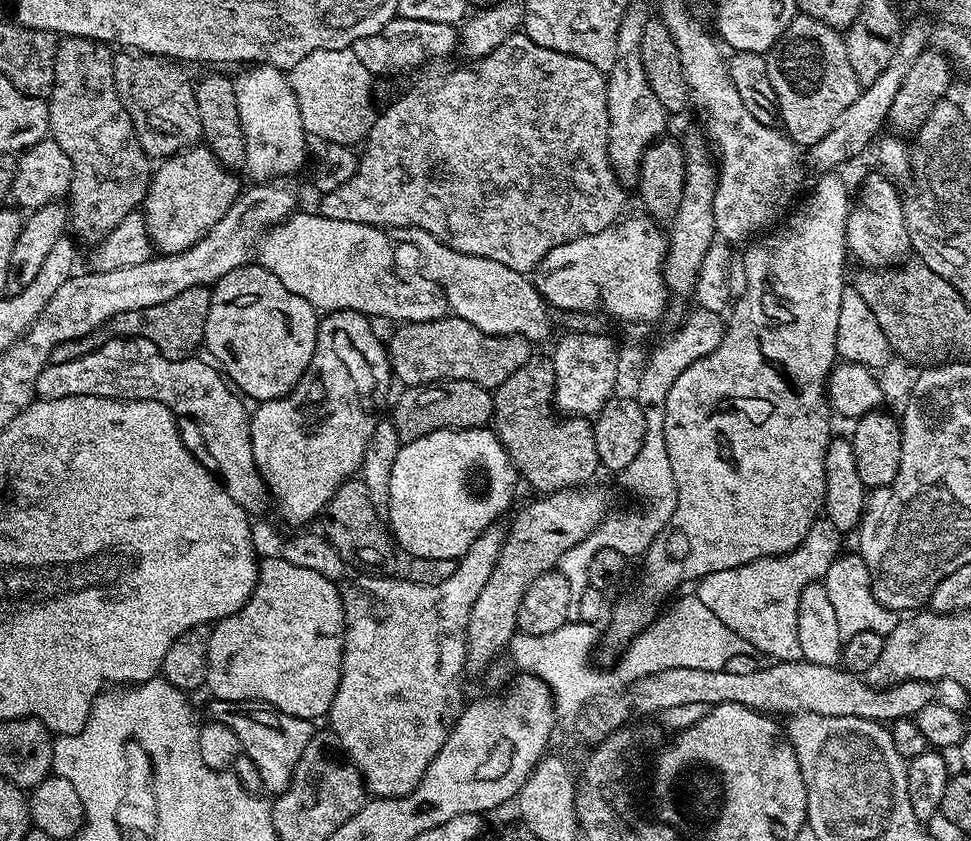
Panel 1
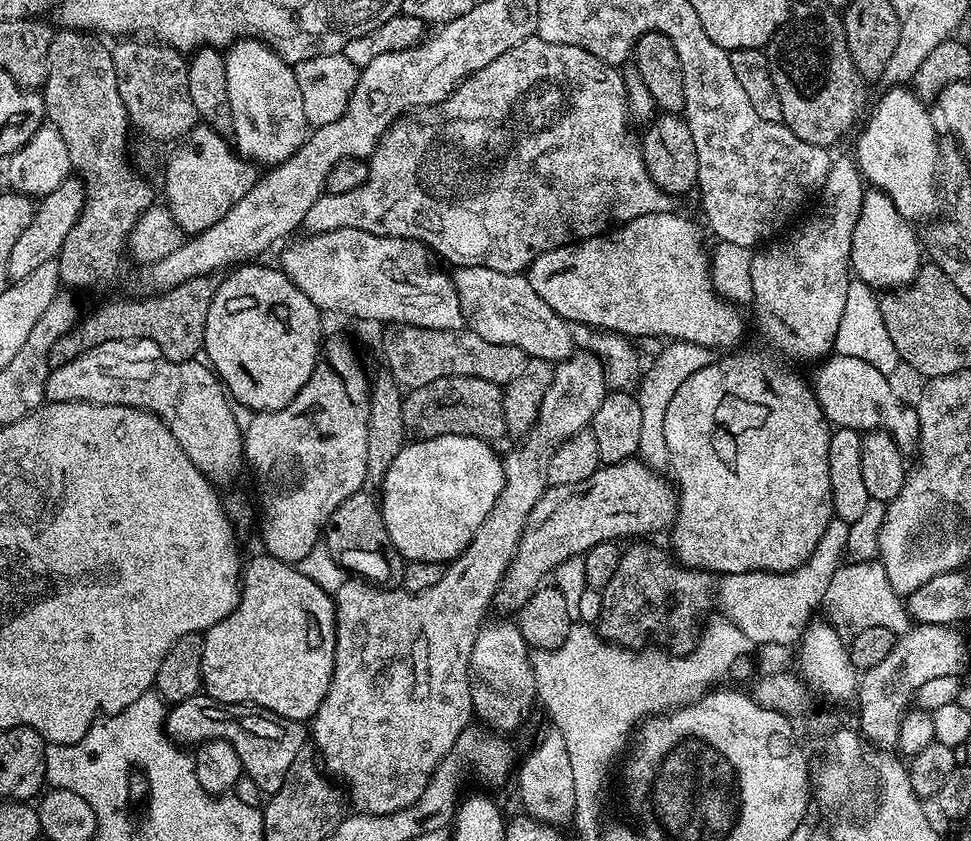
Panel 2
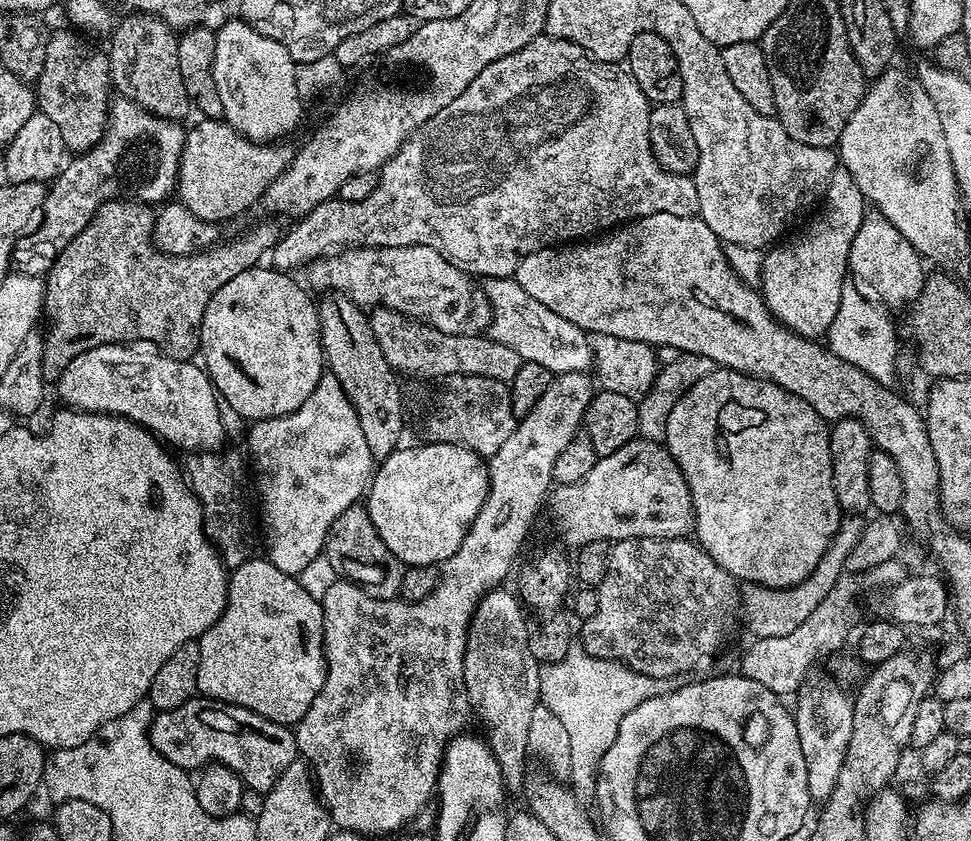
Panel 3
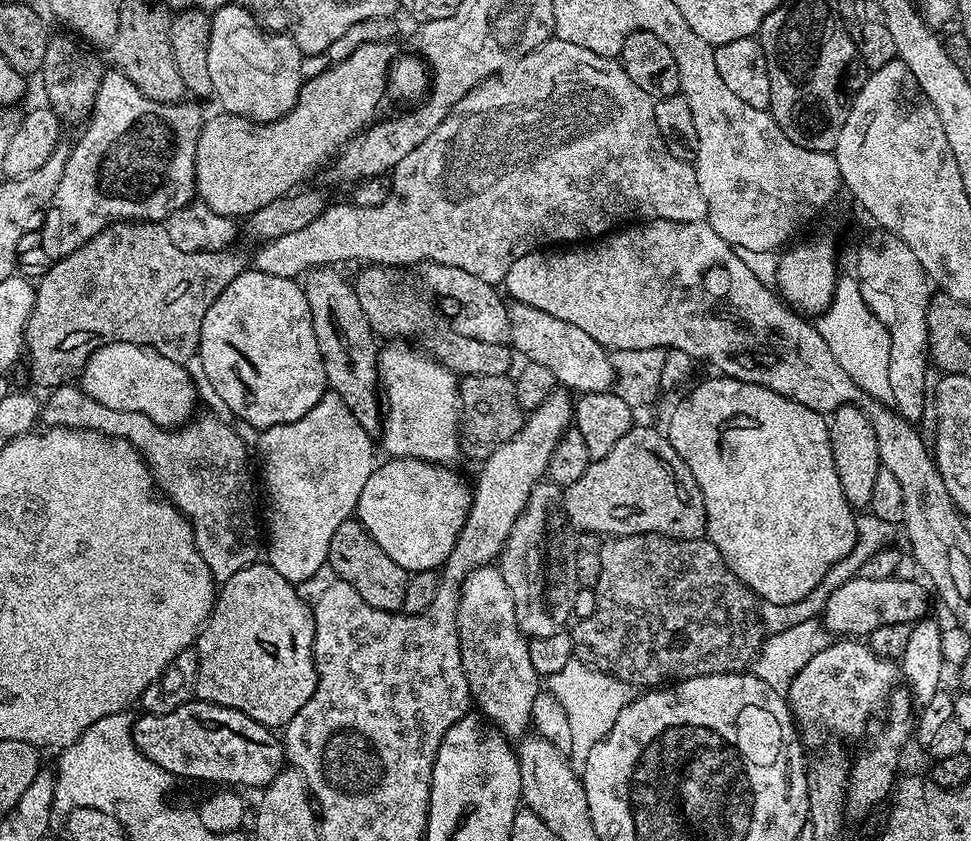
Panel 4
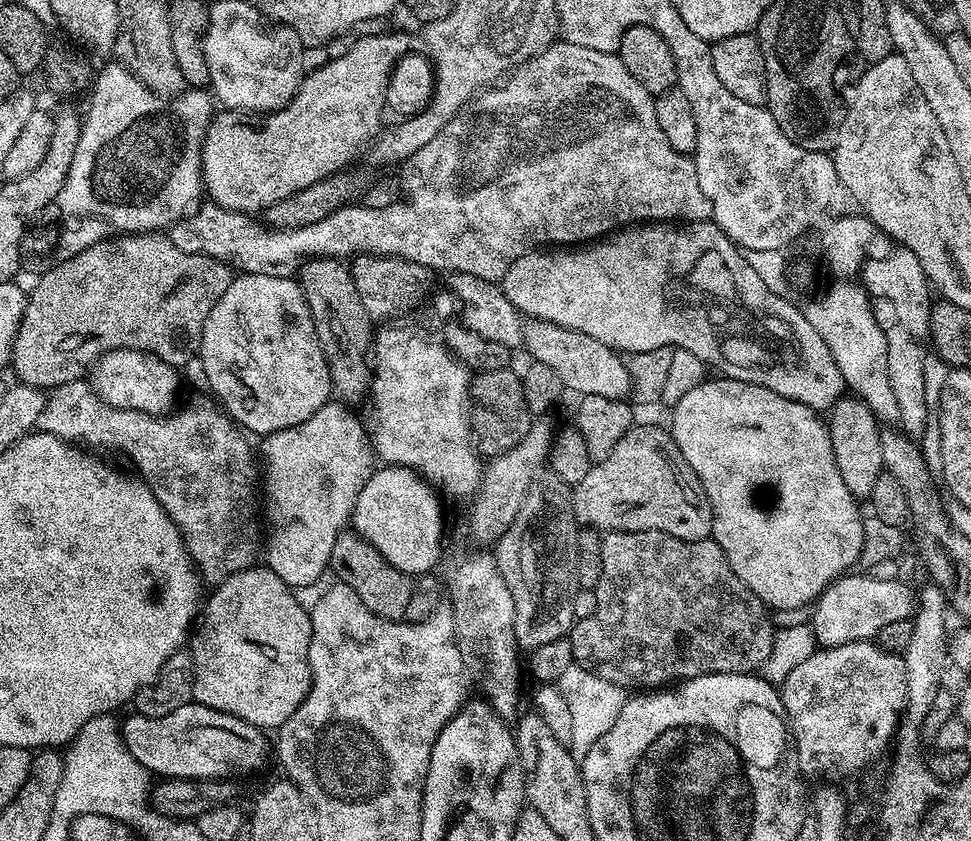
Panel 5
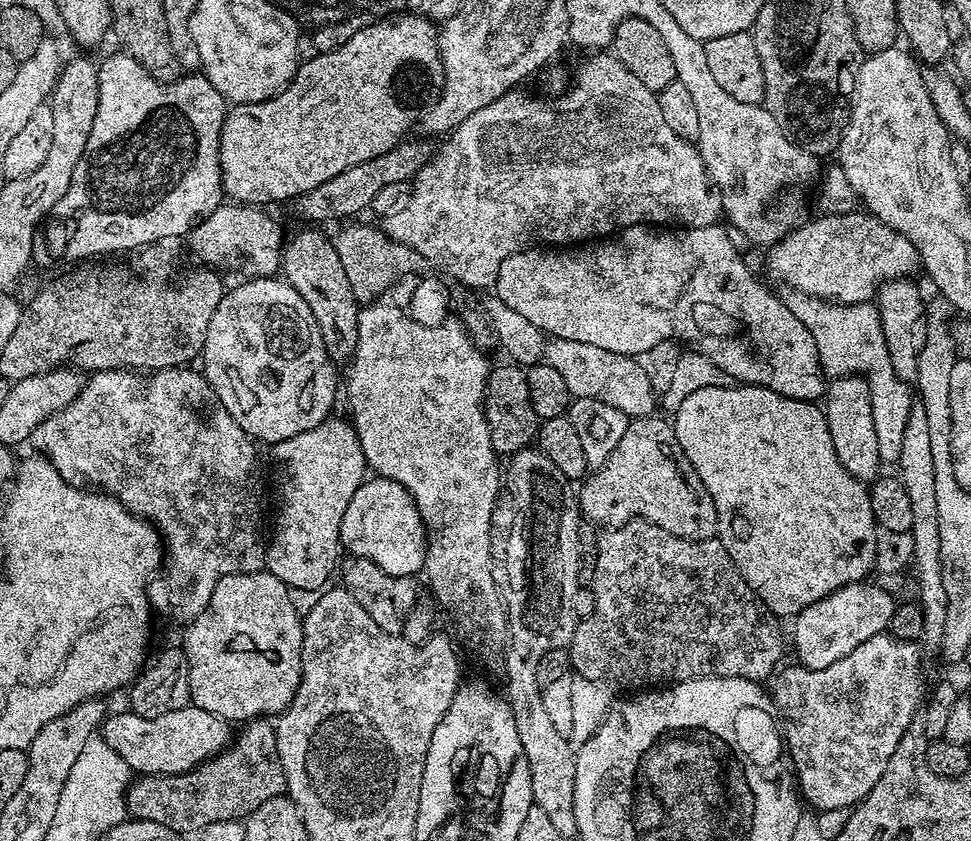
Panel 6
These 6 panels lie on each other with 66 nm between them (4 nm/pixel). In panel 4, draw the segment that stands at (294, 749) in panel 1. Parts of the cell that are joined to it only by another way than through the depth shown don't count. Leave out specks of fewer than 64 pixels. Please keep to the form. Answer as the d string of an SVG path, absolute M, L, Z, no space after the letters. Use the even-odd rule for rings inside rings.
M195 698L189 700L187 704L178 706L178 710L170 714L157 716L140 714L140 717L137 715L132 725L132 740L143 756L150 758L150 762L162 766L162 770L169 772L173 778L185 776L188 780L213 780L216 786L263 790L270 782L274 782L276 775L286 767L281 737L273 729L254 722L254 718L238 710L230 710L226 706L218 706Z

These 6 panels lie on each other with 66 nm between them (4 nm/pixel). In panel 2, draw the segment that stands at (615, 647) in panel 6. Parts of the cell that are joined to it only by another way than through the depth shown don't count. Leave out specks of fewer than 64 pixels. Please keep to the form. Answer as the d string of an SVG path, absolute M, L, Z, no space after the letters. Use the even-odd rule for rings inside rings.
M648 542L629 543L632 545L621 551L618 572L601 591L599 635L633 650L643 649L647 640L653 640L653 645L669 653L685 654L697 644L702 625L714 608L713 573L688 568L658 545L644 543Z

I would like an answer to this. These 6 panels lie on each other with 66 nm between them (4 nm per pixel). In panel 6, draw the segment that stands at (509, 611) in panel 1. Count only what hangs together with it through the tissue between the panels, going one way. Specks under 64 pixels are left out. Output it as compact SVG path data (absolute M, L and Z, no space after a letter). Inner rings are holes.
M660 414L629 419L622 442L614 446L614 454L604 465L579 485L578 497L581 513L600 516L604 526L645 520L683 540L711 540L716 536L714 502L684 456L675 427Z

